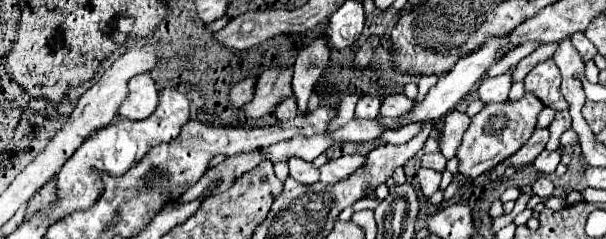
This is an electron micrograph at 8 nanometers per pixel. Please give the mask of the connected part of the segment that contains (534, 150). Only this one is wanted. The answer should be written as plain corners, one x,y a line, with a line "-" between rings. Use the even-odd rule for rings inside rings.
537,128
535,134
529,138
529,142
521,150
517,150
517,154
507,158
503,164
505,166
515,166
515,168
531,164
543,152
547,140
549,140
549,128

